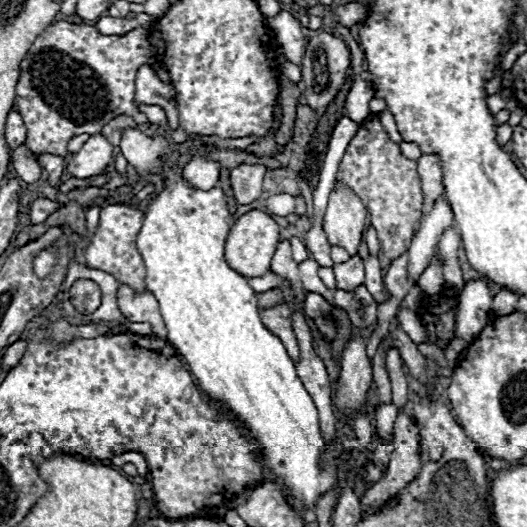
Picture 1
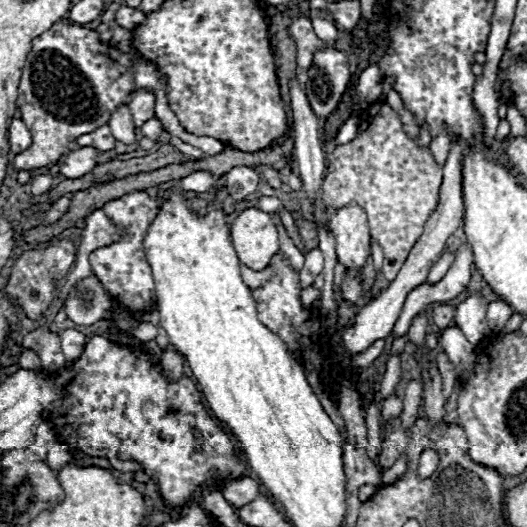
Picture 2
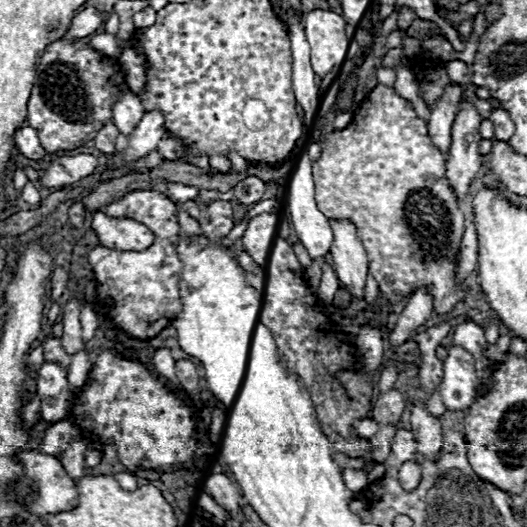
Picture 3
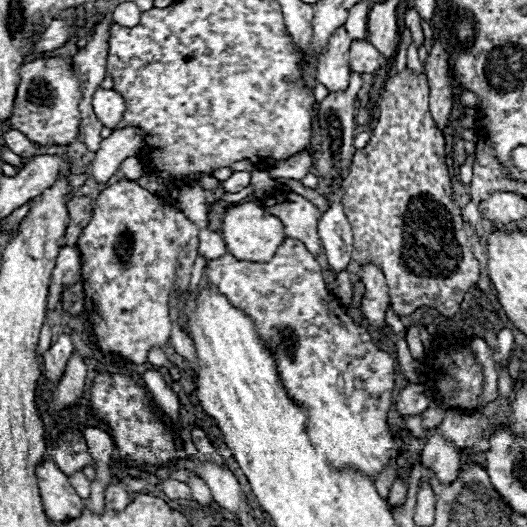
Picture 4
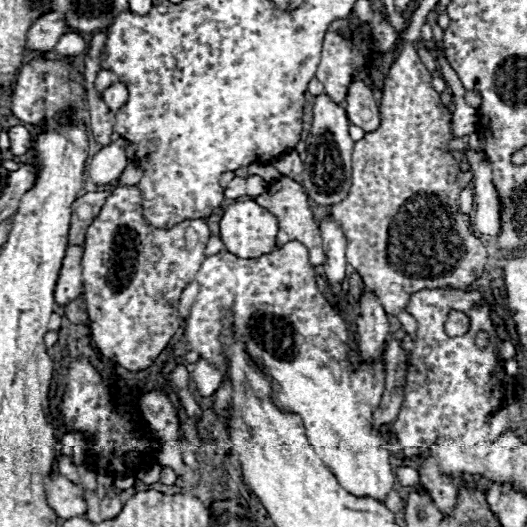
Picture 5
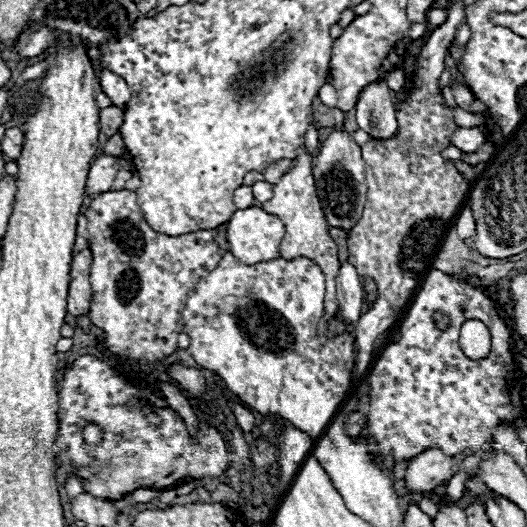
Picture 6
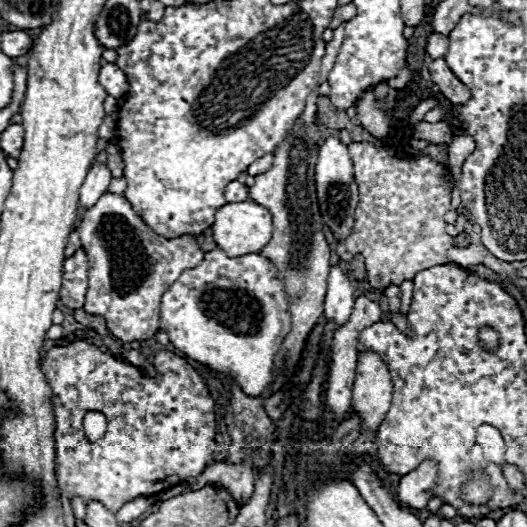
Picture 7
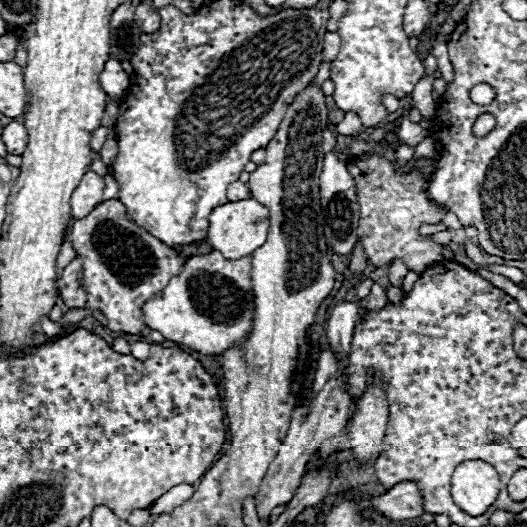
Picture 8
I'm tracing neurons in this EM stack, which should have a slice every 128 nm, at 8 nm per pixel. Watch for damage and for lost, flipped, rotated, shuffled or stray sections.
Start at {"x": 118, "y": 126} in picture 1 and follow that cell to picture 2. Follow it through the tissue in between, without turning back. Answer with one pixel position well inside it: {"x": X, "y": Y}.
{"x": 103, "y": 139}

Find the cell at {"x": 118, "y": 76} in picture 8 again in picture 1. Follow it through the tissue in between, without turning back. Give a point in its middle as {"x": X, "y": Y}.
{"x": 212, "y": 316}

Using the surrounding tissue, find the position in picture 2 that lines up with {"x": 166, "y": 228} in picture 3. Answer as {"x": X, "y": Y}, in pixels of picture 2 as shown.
{"x": 153, "y": 226}

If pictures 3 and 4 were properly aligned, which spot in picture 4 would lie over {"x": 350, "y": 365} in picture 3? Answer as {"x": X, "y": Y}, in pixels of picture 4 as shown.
{"x": 364, "y": 365}

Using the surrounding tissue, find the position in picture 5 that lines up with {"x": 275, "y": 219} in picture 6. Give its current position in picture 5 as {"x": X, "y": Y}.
{"x": 266, "y": 211}

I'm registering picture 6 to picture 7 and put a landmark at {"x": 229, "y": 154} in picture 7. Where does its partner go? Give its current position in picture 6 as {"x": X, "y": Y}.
{"x": 236, "y": 160}

